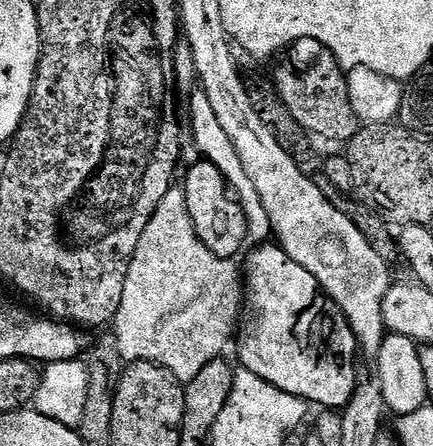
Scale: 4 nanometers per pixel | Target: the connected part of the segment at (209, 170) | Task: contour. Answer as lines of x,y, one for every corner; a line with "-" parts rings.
198,159
198,164
189,168
185,176
183,187
185,189
185,201
187,210
191,216
191,222
195,228
195,234
219,258
233,260
241,252
241,247
247,244
249,231
247,230
247,218
243,214
240,204
231,195
231,189
225,182
225,175
210,160

